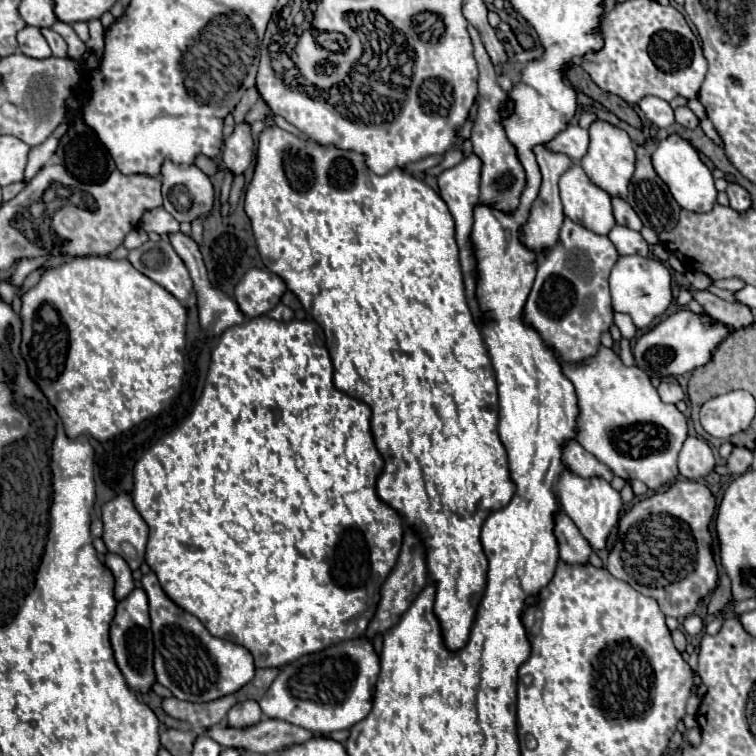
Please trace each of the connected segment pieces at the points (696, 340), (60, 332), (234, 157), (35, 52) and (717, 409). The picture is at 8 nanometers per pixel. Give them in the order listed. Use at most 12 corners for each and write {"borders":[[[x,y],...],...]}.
{"borders":[[[677,310],[633,346],[649,374],[705,366],[731,328]],[[129,260],[47,270],[21,356],[69,438],[165,410],[187,312]],[[237,124],[221,160],[239,176],[253,158],[251,130]],[[25,26],[17,34],[19,50],[31,58],[49,58],[41,28]],[[727,392],[701,406],[701,426],[715,438],[747,430],[755,398]]]}

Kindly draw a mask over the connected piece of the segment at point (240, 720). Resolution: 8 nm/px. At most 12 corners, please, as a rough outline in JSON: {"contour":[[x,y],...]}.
{"contour":[[255,700],[239,702],[227,714],[229,726],[257,724],[263,712]]}

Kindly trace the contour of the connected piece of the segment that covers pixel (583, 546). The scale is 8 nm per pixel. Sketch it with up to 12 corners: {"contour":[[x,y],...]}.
{"contour":[[563,512],[555,536],[563,562],[589,564],[591,546]]}

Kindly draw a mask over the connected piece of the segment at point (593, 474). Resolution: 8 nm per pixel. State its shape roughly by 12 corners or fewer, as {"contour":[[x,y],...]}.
{"contour":[[571,440],[563,462],[581,478],[611,482],[611,470]]}

